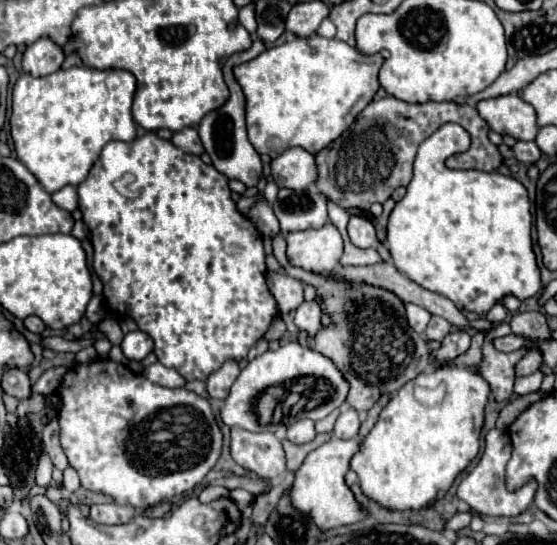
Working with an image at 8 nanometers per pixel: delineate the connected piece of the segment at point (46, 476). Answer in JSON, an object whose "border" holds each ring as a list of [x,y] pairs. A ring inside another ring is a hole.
{"border":[[[43,451],[43,453],[39,455],[37,469],[35,469],[37,485],[43,485],[43,487],[47,487],[47,485],[49,485],[49,481],[51,481],[51,469],[53,469],[53,463],[51,463],[51,459],[47,457],[47,453]]]}

